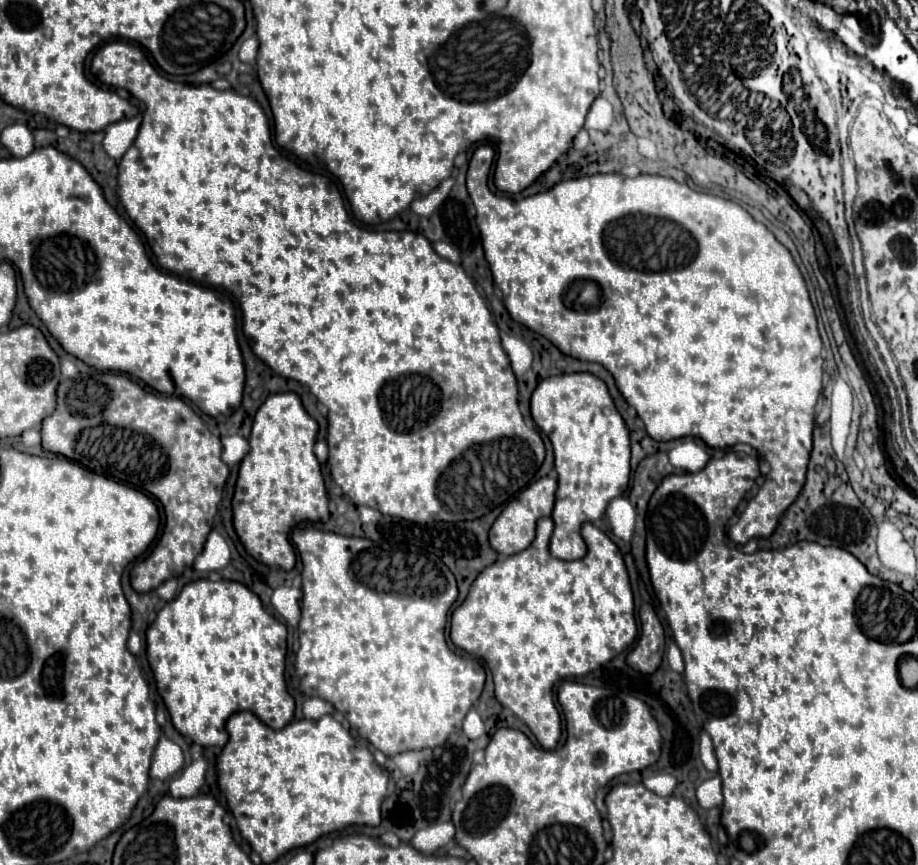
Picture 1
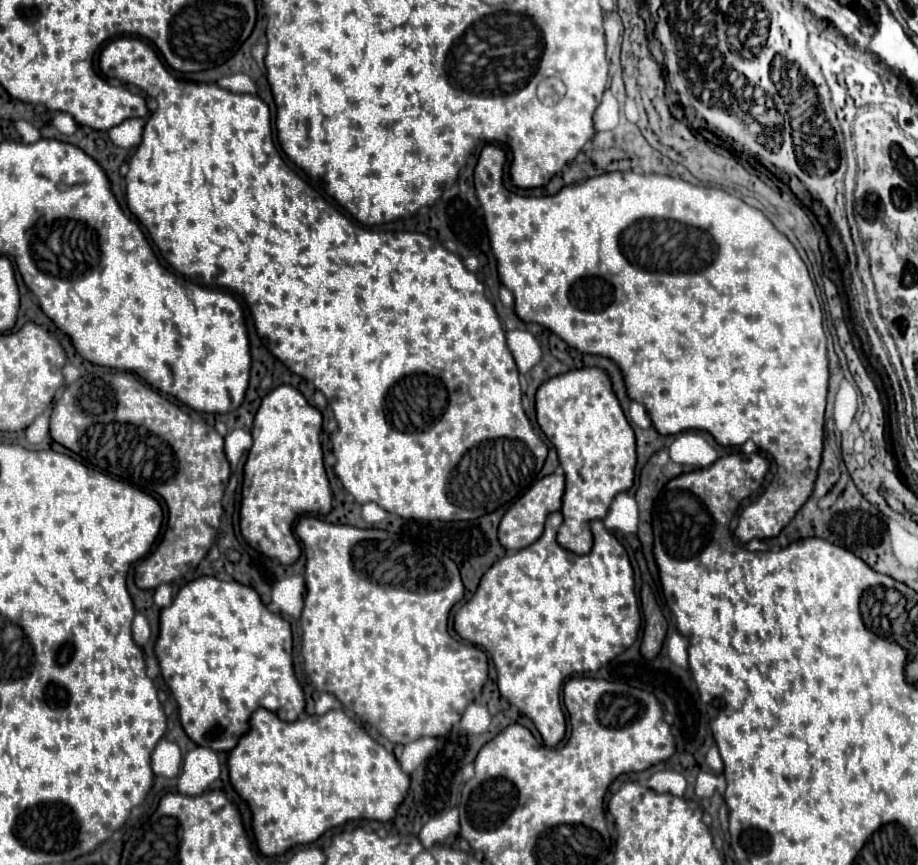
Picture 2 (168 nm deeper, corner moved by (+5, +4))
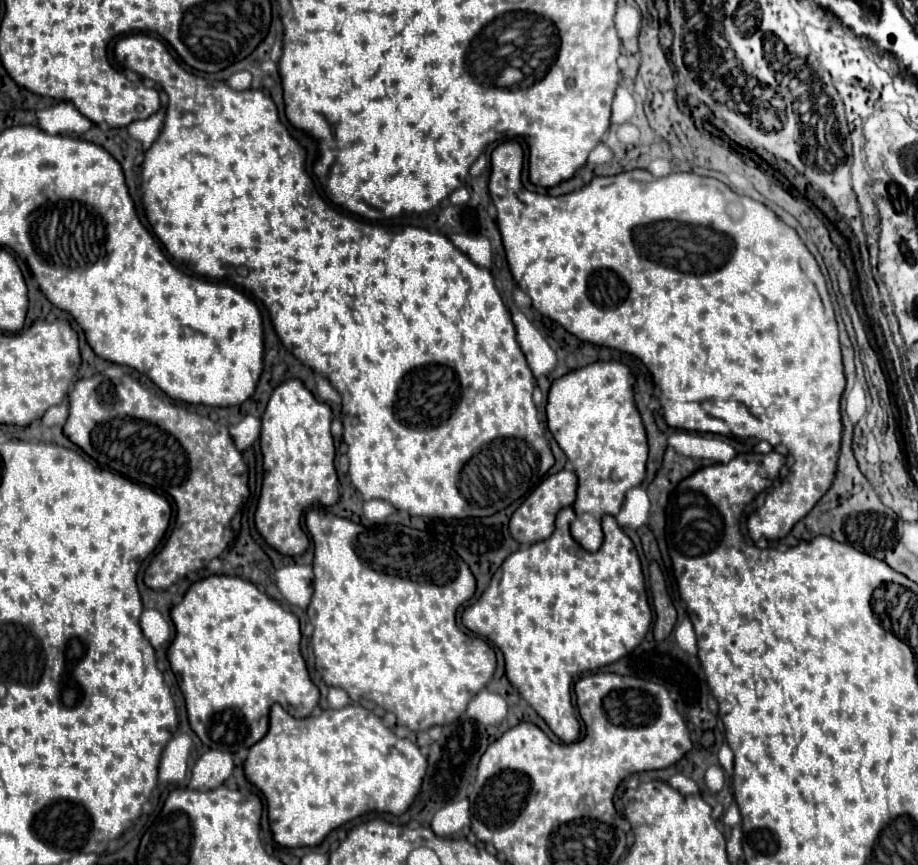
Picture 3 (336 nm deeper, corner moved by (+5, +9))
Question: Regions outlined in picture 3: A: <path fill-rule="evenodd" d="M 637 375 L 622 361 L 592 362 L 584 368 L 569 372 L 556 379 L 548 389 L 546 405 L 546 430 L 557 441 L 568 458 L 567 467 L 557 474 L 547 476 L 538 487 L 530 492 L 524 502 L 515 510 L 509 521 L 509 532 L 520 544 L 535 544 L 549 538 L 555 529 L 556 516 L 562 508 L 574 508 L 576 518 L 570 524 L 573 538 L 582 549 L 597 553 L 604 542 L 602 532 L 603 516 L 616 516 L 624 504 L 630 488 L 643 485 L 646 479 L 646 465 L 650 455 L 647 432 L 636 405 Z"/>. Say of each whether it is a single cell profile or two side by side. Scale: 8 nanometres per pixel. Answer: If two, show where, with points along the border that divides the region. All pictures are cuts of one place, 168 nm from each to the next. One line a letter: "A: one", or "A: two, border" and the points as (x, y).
A: two, border (569, 467), (577, 478), (576, 495), (572, 506)

